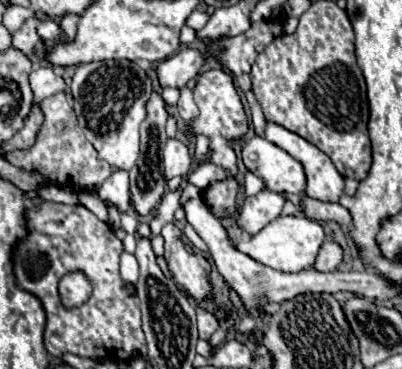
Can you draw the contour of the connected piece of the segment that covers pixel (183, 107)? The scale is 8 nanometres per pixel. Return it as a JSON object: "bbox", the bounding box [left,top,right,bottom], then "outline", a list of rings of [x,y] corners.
{"bbox":[177,88,199,124],"outline":[[[181,88],[181,98],[177,102],[177,110],[179,110],[179,116],[185,120],[185,124],[191,124],[191,120],[195,120],[195,116],[199,116],[197,104],[193,102],[193,92],[189,92],[187,88]]]}

